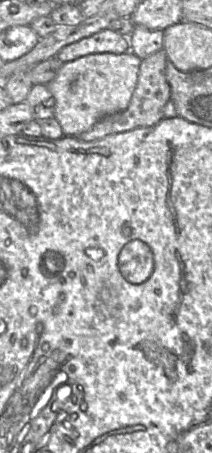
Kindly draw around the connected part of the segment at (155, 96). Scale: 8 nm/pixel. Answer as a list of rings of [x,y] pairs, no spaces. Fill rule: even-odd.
[[[161,49],[156,53],[144,58],[140,64],[137,85],[133,92],[129,106],[121,112],[102,118],[90,130],[80,134],[79,136],[70,137],[77,137],[82,141],[94,141],[111,134],[130,131],[138,127],[150,127],[160,122],[164,118],[164,106],[171,99],[171,88],[166,79],[166,65],[167,54],[164,49]]]

